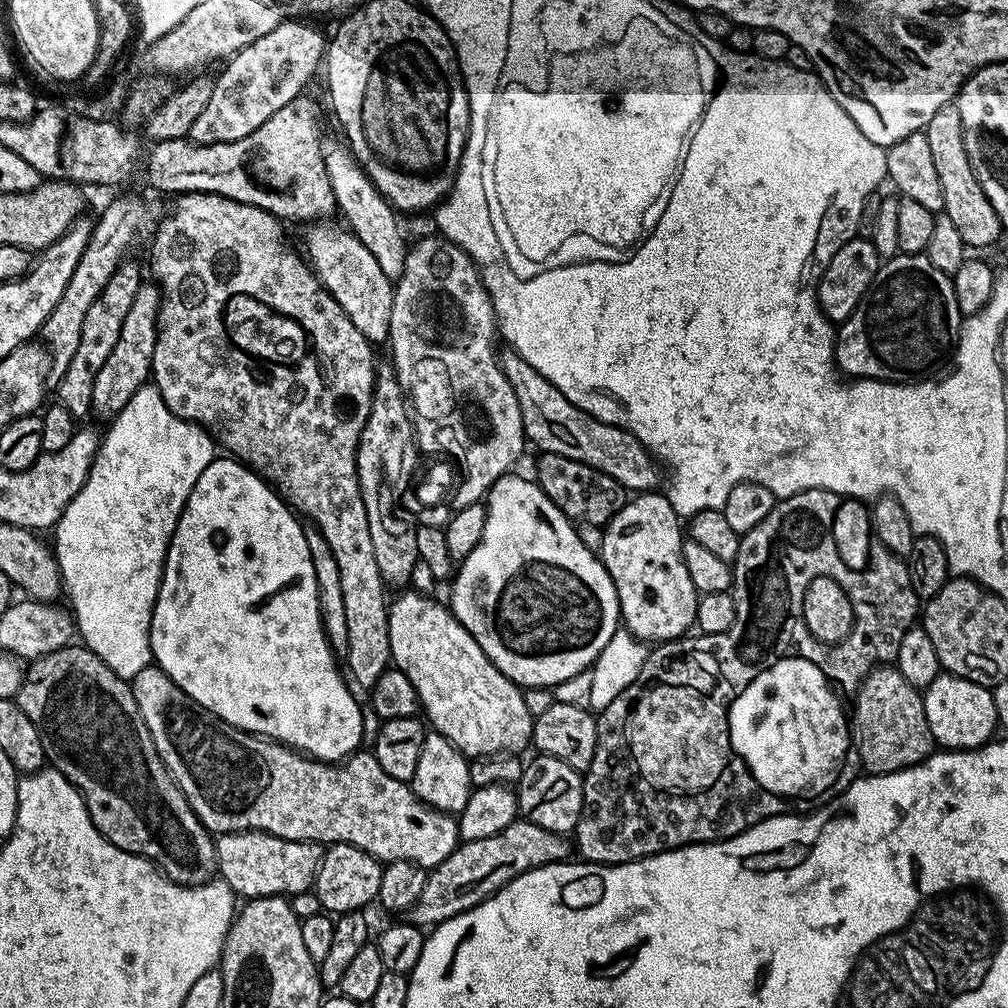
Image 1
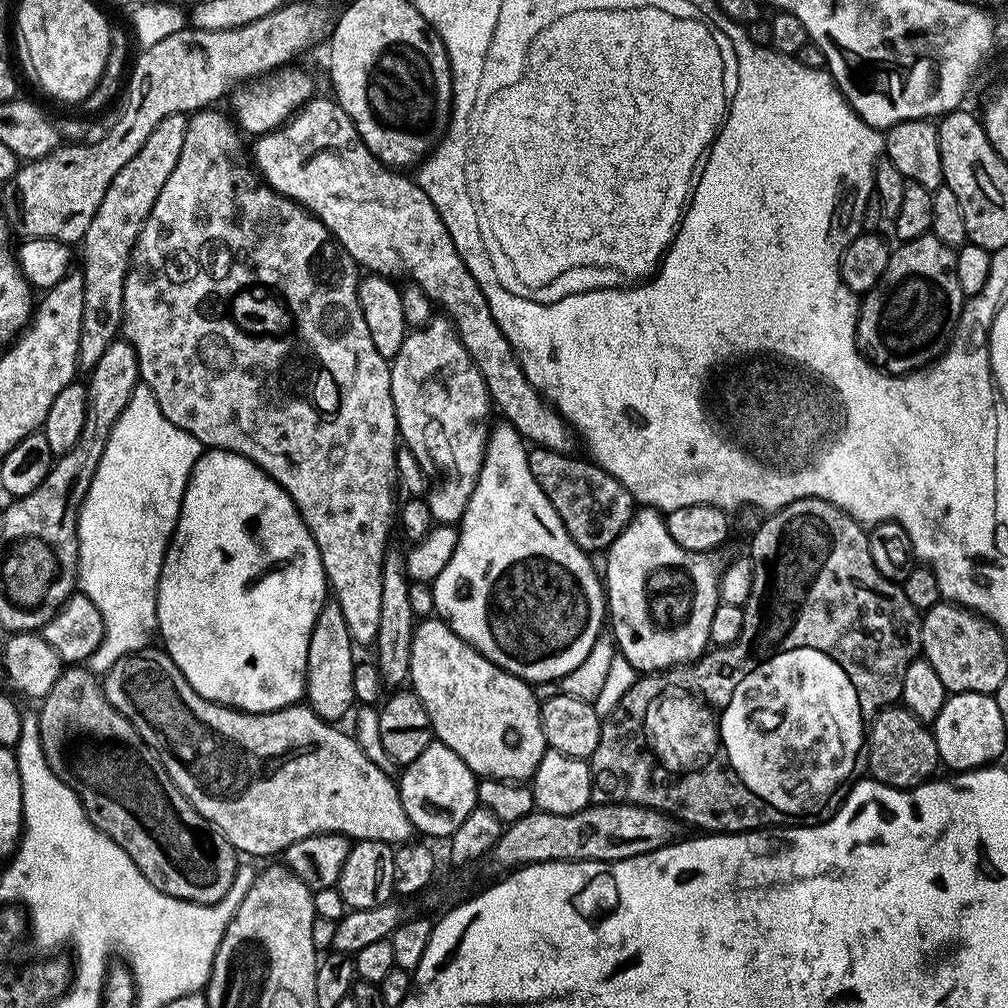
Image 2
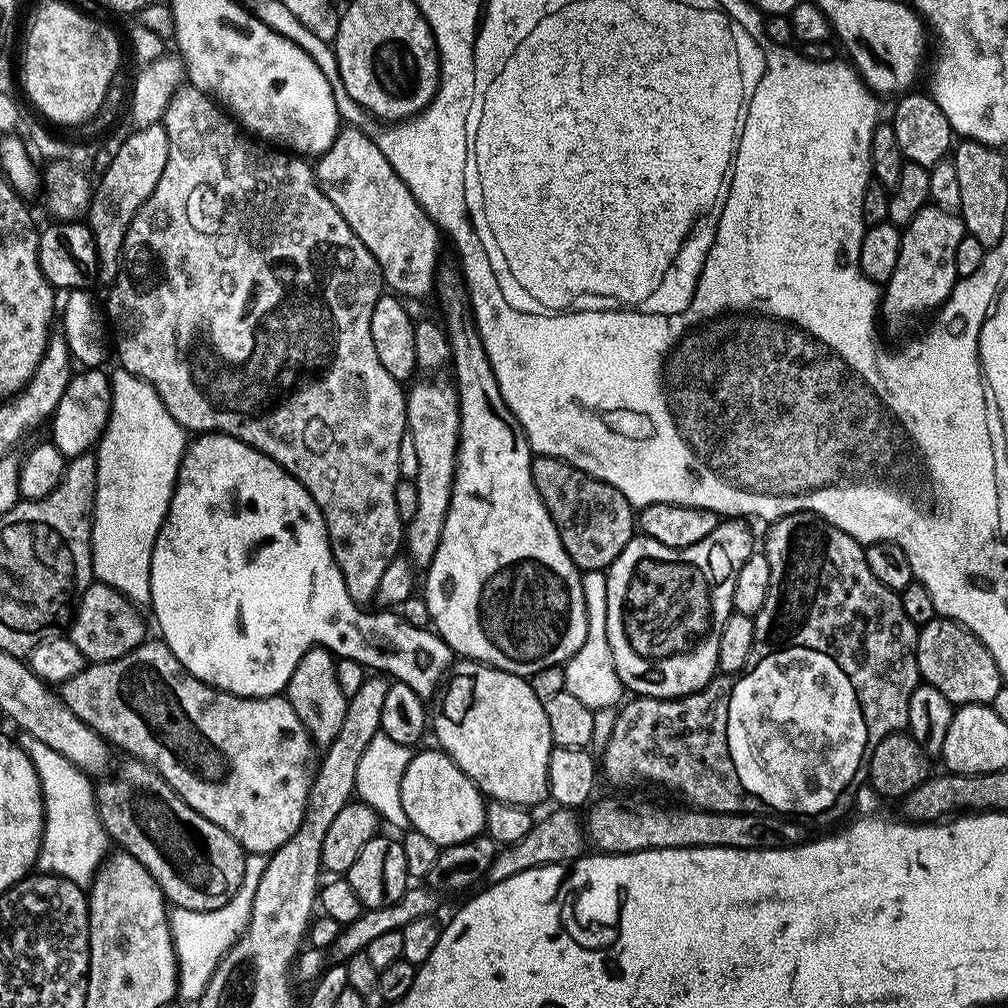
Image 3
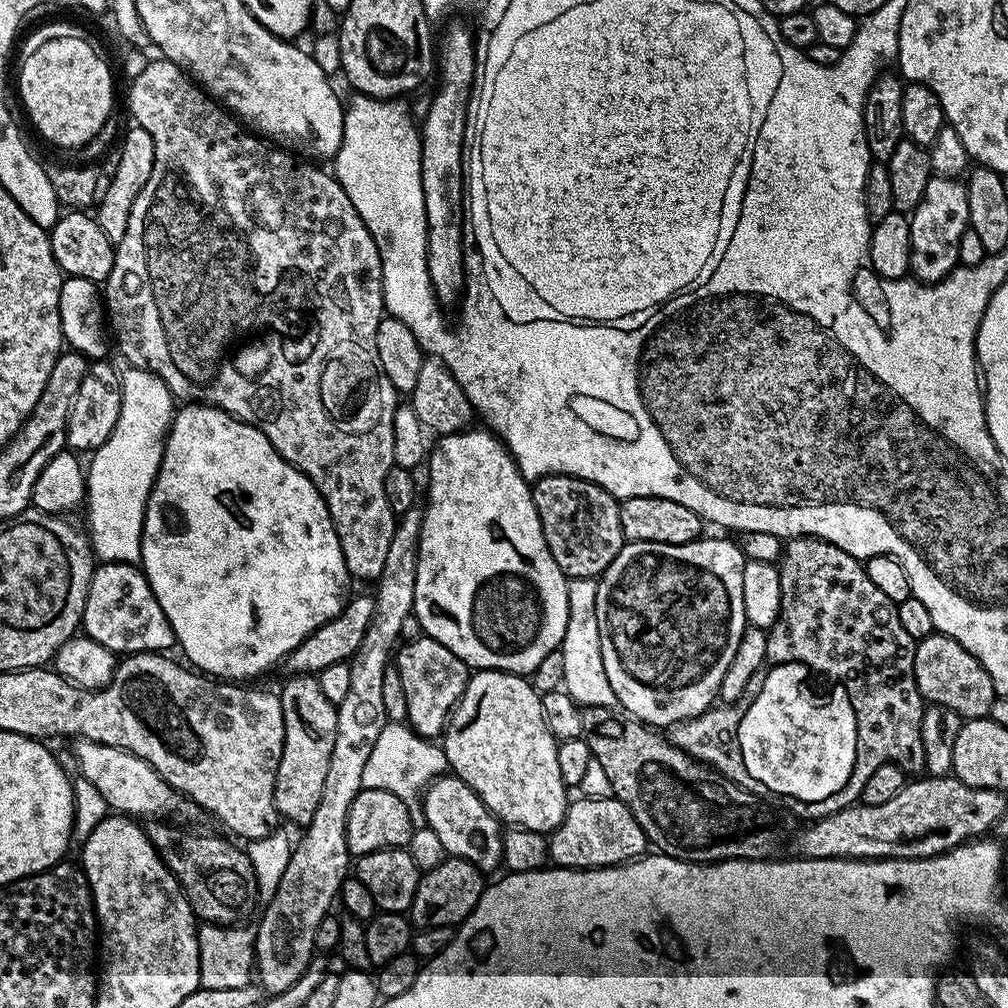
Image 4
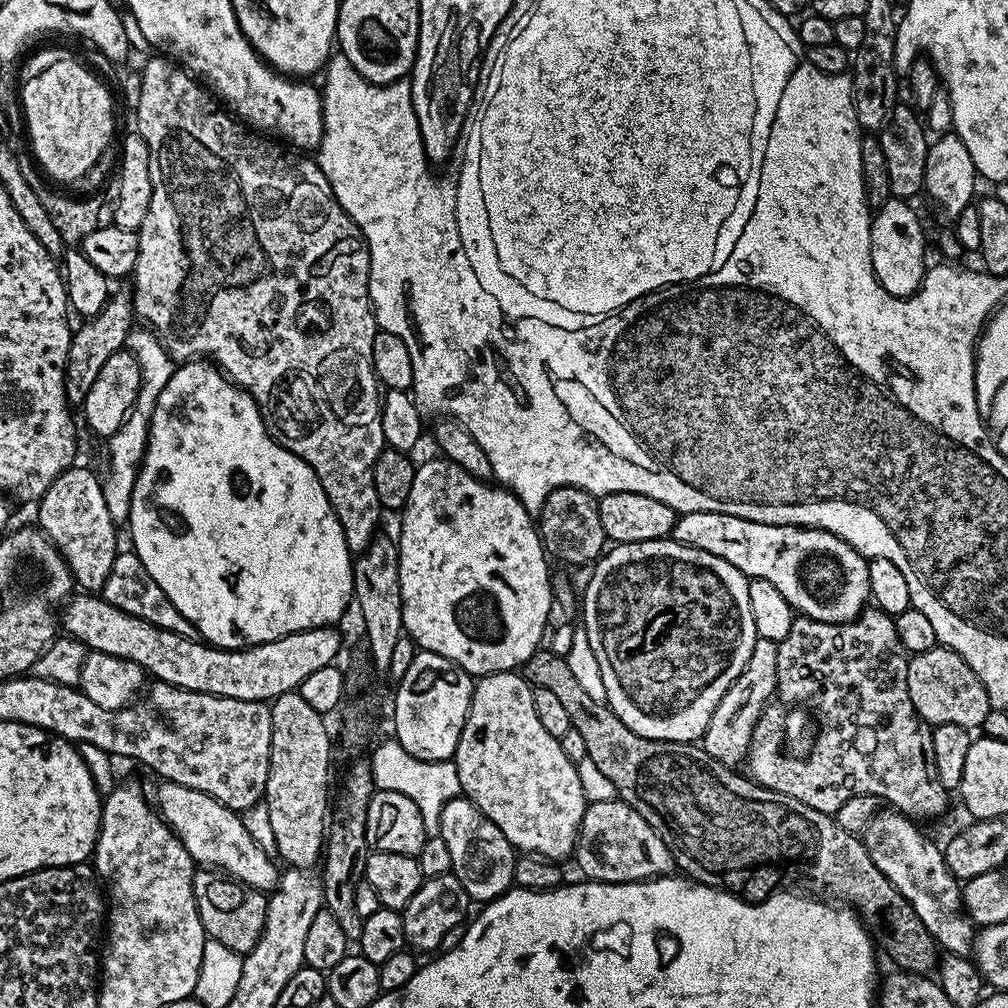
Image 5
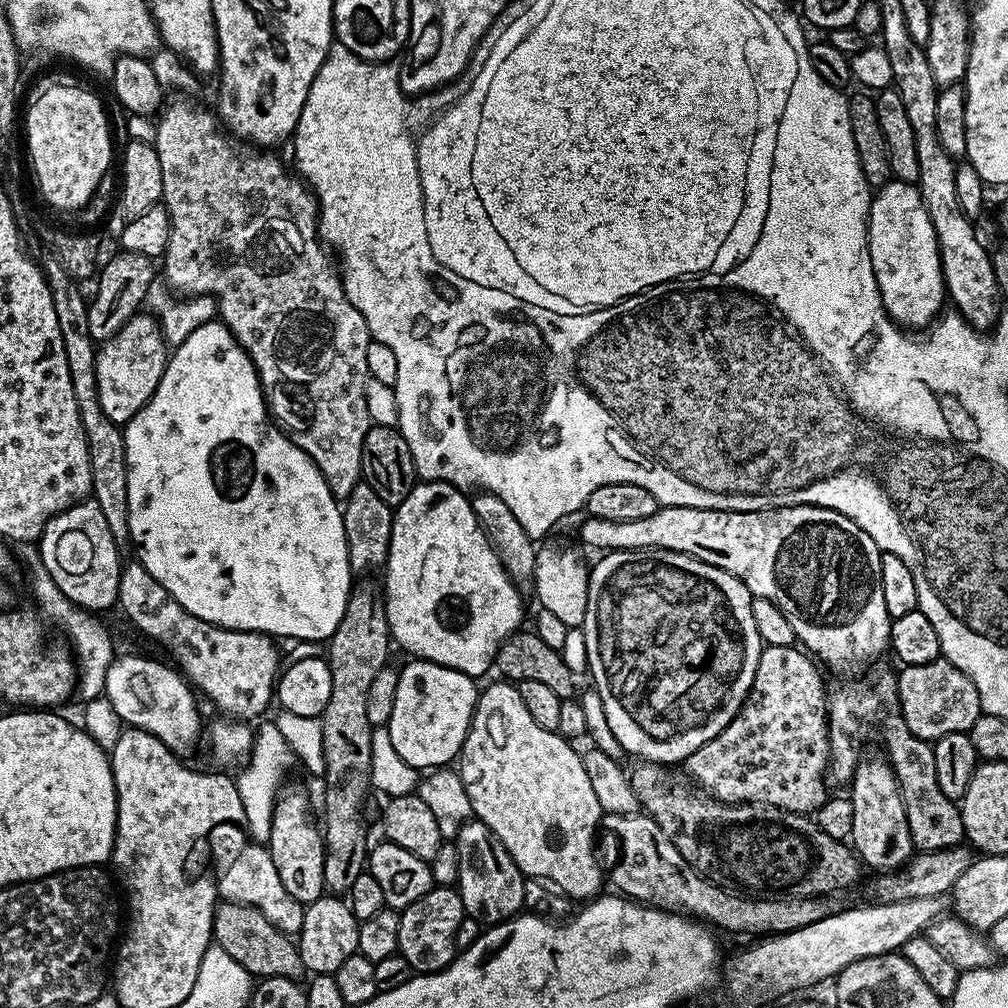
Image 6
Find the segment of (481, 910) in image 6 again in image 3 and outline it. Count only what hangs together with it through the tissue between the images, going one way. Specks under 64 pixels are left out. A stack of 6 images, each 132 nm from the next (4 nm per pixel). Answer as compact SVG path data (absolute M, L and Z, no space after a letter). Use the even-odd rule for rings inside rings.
M443 750L435 751L420 753L417 751L413 755L402 774L400 798L402 810L406 812L406 818L409 819L411 827L417 832L426 834L426 838L430 838L430 842L439 844L441 848L448 848L451 844L466 842L484 832L486 800L480 789L476 787L475 782L448 757L447 752Z

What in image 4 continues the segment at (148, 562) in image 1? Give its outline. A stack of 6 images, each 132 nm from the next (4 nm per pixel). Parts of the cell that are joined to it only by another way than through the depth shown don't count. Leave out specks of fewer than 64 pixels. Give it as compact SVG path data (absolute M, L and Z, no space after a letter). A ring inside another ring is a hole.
M127 362L121 363L118 371L122 386L122 410L118 414L118 422L114 422L110 438L91 453L89 460L92 461L87 461L86 509L88 508L88 524L92 527L90 543L95 559L100 562L136 564L140 559L144 511L164 457L164 441L168 438L168 429L172 427L174 397L166 382L162 382L162 378L158 378L155 372L147 372Z

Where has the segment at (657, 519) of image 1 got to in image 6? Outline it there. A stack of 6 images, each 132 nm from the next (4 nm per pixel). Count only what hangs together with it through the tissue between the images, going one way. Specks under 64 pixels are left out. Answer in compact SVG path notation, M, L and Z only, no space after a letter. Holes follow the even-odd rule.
M646 548L642 552L609 552L599 557L596 565L591 565L588 573L589 598L586 602L586 616L582 627L584 633L584 652L588 655L588 668L592 671L591 682L601 696L605 708L606 722L613 731L614 738L621 743L629 757L640 756L641 761L665 766L679 765L698 746L710 742L738 714L742 702L748 697L750 686L754 682L754 670L758 670L758 658L762 641L758 626L754 626L752 613L753 595L738 578L726 574L726 570L710 566L701 560L695 560L681 552L671 552L661 548Z

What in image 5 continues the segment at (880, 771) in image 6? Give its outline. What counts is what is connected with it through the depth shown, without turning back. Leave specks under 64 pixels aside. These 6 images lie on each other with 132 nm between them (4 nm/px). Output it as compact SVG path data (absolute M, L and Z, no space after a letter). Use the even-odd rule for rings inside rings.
M877 811L862 833L864 846L869 851L870 858L914 908L914 913L918 914L918 918L922 920L939 947L944 952L968 956L972 951L977 929L962 910L962 884L947 868L941 845L927 840L903 812L887 811Z

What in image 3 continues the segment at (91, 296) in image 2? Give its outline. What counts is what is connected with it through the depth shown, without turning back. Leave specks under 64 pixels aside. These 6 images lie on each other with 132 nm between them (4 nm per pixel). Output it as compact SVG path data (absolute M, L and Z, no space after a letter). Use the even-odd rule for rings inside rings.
M163 123L136 128L117 146L100 181L95 181L86 223L94 238L98 280L104 286L111 286L120 273L120 255L124 249L124 239L130 230L130 222L134 222L138 210L148 201L150 194L154 194L158 178L162 178L162 170L166 170L166 158L170 158L170 138Z

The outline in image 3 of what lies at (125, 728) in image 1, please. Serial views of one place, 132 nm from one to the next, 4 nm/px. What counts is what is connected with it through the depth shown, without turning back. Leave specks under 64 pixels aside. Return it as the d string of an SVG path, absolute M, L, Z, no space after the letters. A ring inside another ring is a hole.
M124 758L118 764L115 765L116 773L114 768L111 775L95 785L96 809L111 843L138 858L138 862L150 870L154 882L158 882L164 892L165 901L172 908L209 912L218 910L218 906L226 906L226 902L234 898L238 886L242 886L246 855L244 847L230 838L222 826L214 826L214 822L202 818L202 814L194 811L149 764L131 758Z

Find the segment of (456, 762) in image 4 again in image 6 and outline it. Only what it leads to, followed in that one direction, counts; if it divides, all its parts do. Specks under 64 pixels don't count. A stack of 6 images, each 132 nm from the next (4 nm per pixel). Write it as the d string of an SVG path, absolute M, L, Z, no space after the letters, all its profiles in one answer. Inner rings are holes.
M500 682L504 684L492 684L488 689L479 693L476 701L476 713L472 716L472 724L468 728L468 733L464 739L464 744L460 748L458 757L458 773L461 778L462 786L465 787L466 794L469 796L472 815L475 819L482 821L495 836L500 839L502 846L514 858L514 862L520 867L521 872L528 878L539 878L548 881L549 884L558 886L563 890L564 895L573 901L587 902L601 891L600 888L600 864L596 861L596 828L601 827L602 811L599 806L597 795L590 786L590 779L587 777L586 768L581 760L581 753L575 752L573 745L565 740L559 732L542 730L534 718L530 718L530 713L526 711L526 706L522 702L522 694L519 687L512 682Z

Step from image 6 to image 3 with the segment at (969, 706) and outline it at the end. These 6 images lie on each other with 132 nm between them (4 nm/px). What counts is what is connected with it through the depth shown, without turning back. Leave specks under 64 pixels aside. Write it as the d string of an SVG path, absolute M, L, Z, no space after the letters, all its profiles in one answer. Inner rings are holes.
M937 618L923 625L916 637L916 661L923 683L934 686L953 706L987 704L998 694L1002 677L990 650L968 628Z

